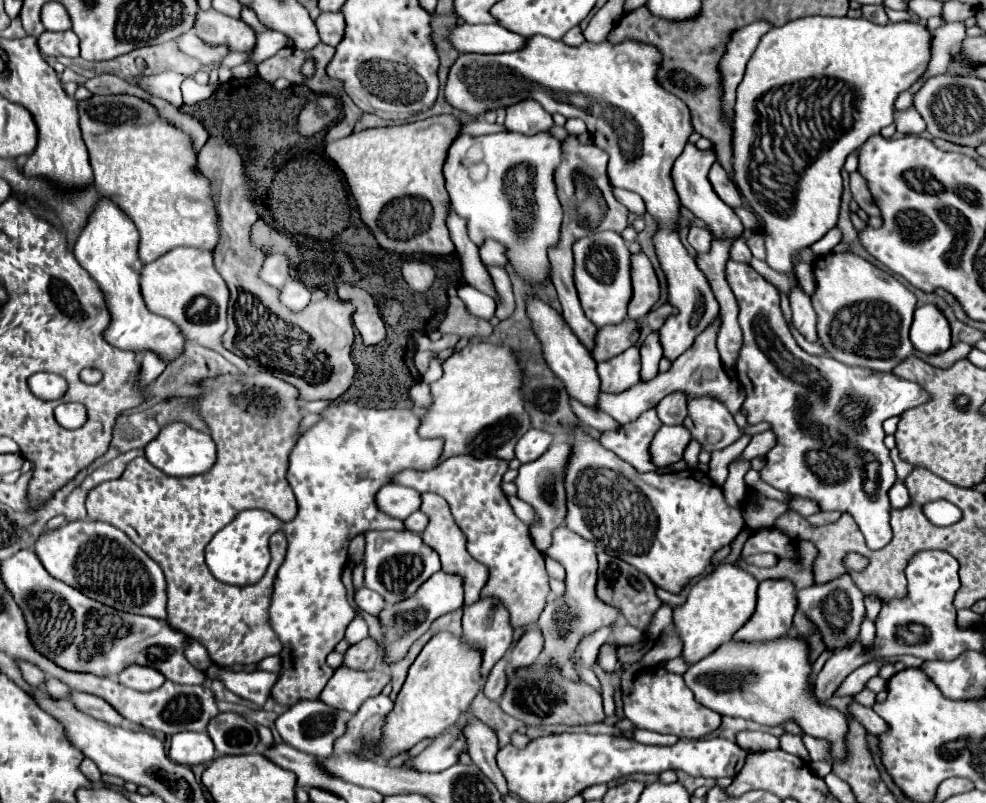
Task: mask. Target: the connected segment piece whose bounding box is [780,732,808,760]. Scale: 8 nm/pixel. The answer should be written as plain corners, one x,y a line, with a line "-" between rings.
784,732
784,734
780,736
780,748
786,750
786,752
790,752
790,754
794,754
794,756
800,756
800,758
808,760
808,752
806,752
800,736
792,736
792,734
786,734
786,732

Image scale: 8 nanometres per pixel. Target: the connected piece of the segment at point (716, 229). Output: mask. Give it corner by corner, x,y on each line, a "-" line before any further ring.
687,143
684,152
676,158
676,162
672,166
674,186
676,186
676,192
680,196
680,204
684,208
688,208
694,216
704,220
706,226
710,228
710,232
714,234
714,238
732,238
732,240
736,240
744,232
744,226
742,226
742,220
734,214
734,210
718,198
718,194
714,192
714,188
708,180
708,170
714,162
716,162
716,154
712,150
704,152
704,150
698,150
696,146
689,146
689,143

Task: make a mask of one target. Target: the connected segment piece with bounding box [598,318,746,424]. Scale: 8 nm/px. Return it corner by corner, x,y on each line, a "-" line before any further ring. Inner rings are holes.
716,318
712,322
710,328
706,328
696,340
694,340
694,346
684,352
680,358
676,358
670,366
668,372
664,374
658,374
654,380
650,380
648,384
644,382
638,382
636,386
632,386
630,390
622,392
622,394
600,394
600,404
598,408
604,410
606,414
610,414
614,420
620,420
620,424
628,424
628,422
634,422
642,412
654,408
664,396
672,394
672,392
684,392
688,400
694,400
694,398
700,398
700,396
712,396
712,398
718,398
726,404
726,408
730,410
730,414
736,414
740,408
742,408
742,402
746,398
746,392
742,388
742,384
734,384
726,372
724,372
724,364
720,360
720,354
718,354
718,348
716,348
716,332
718,332
718,326
720,326
720,320

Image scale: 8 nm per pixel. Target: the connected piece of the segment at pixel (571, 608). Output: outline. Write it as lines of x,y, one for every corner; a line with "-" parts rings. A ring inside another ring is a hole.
566,526
556,528
556,532
552,536
554,536
554,540
552,540
552,546
548,548
546,554
552,556
554,560
558,560
566,568
566,580
564,580
566,592
558,600
562,612
544,612
544,614
540,614
536,624
544,636
544,650
542,652
550,658
552,666
564,668
562,660
578,654
578,646
584,640
584,636
588,636
604,626
612,626
622,614
618,608
602,602
596,596
596,580
598,580
596,546
592,542
584,540
582,536
578,536
576,532
570,532

